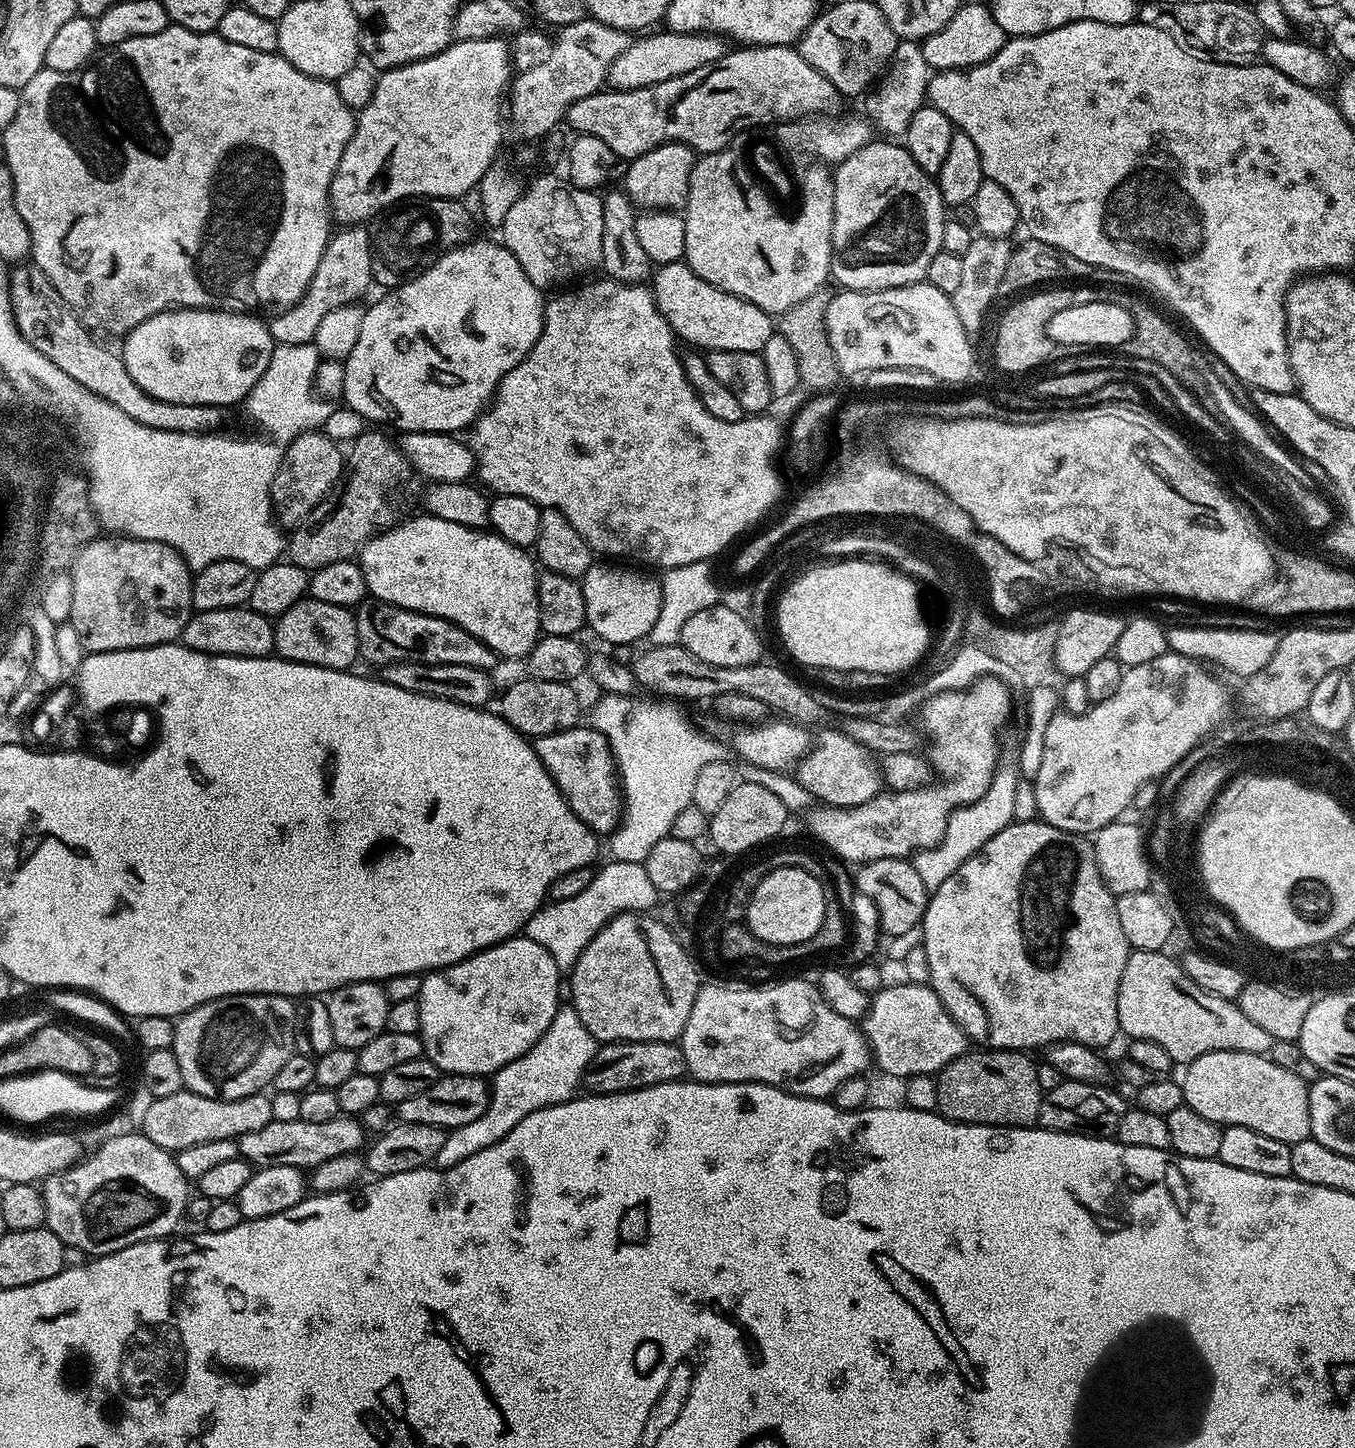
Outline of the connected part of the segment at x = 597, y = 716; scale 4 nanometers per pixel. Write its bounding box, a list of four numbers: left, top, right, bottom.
[591,694,726,862]

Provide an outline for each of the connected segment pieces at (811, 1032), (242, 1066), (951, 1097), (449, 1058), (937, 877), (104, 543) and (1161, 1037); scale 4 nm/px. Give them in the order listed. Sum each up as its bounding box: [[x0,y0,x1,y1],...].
[[678,980,870,1100],[172,992,297,1100],[938,1050,1045,1128],[418,934,562,1077],[912,761,1020,892],[70,538,193,653],[1118,951,1272,1066]]

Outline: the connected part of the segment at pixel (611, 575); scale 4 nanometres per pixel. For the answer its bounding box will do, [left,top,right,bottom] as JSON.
[580,562,662,645]

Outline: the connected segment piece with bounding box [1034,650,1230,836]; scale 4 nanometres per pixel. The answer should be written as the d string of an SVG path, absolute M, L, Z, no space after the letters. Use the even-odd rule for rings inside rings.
M1167 650L1160 657L1154 658L1153 661L1145 662L1141 665L1128 668L1124 673L1118 690L1110 694L1102 702L1093 704L1086 714L1078 718L1073 718L1069 712L1061 711L1059 716L1054 716L1046 729L1045 749L1042 753L1042 766L1038 770L1035 778L1036 797L1038 798L1038 816L1044 823L1054 826L1063 832L1074 832L1077 836L1088 836L1098 830L1102 830L1104 824L1113 824L1114 821L1121 819L1125 815L1127 808L1133 807L1134 801L1141 795L1142 789L1149 783L1151 776L1164 776L1171 770L1175 764L1180 764L1196 748L1196 743L1203 741L1207 737L1211 727L1219 725L1223 715L1230 712L1228 706L1228 692L1207 672L1207 667L1201 666L1197 661L1191 660L1188 656L1180 655L1179 651Z

